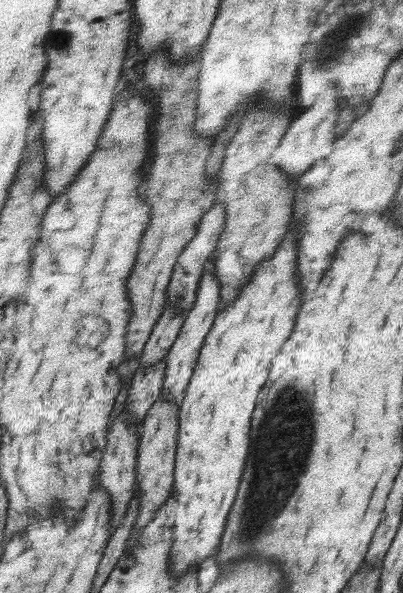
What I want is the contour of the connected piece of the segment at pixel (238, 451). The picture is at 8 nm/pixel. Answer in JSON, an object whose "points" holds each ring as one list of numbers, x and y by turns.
{"points":[[288,230,287,238,275,254,255,266,249,283,236,295,236,300,216,316,211,333,199,351,186,394,178,402,180,427,174,480,178,511,171,552,172,576,184,576,192,567,198,570,198,564,219,548,247,464,248,434,256,396,268,380,272,358,292,334,298,306,296,236]]}

